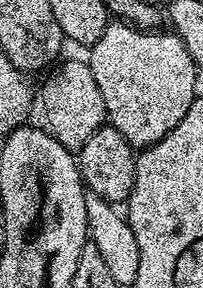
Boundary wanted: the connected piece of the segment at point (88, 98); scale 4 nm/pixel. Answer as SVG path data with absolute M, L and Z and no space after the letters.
M72 59L63 60L57 64L39 90L42 97L45 124L48 130L58 142L68 151L78 153L83 145L98 131L105 126L107 115L105 113L105 102L102 98L101 89L94 80L87 60Z

